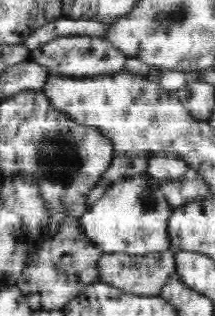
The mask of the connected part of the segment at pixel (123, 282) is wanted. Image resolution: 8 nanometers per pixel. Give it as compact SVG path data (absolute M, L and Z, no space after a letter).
M170 248L163 251L148 252L147 255L129 255L127 253L103 253L97 261L99 281L111 284L128 294L160 295L169 277L176 273L175 253Z

